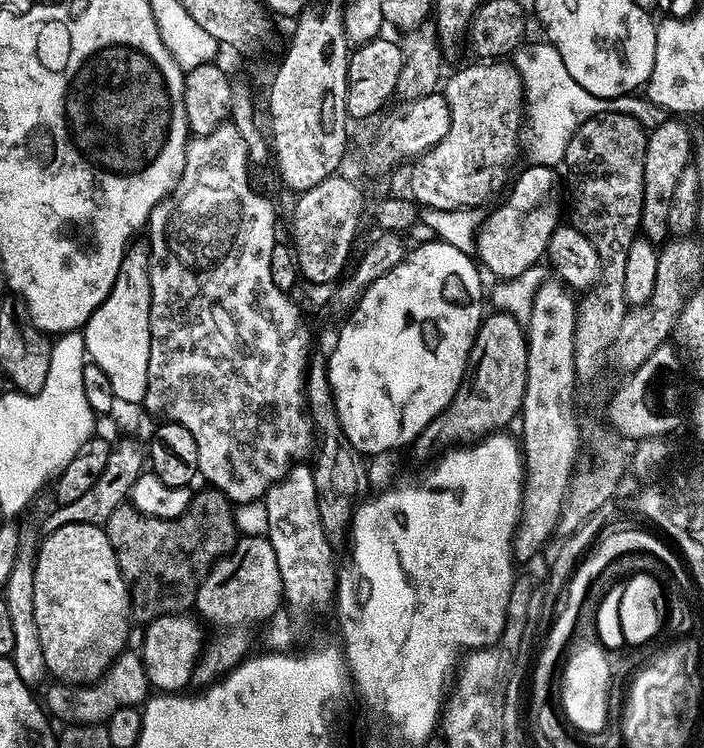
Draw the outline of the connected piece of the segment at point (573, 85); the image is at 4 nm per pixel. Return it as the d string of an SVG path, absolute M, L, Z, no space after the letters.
M546 40L526 42L512 56L513 68L520 76L524 92L525 144L527 161L537 166L559 167L565 158L566 146L573 134L590 118L602 113L622 113L643 126L646 130L656 128L668 119L664 108L652 103L645 95L628 93L618 98L600 99L582 89L566 70L566 64L558 50Z

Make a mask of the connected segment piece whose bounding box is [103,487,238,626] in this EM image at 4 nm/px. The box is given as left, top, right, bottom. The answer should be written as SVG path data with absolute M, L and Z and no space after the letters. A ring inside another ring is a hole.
M209 487L207 491L208 528L200 516L185 514L173 520L150 518L128 502L120 504L103 525L128 587L133 621L141 620L141 625L147 626L163 616L187 613L195 605L196 591L213 564L227 556L235 546L238 533L233 501L216 488ZM207 532L208 544L204 544Z

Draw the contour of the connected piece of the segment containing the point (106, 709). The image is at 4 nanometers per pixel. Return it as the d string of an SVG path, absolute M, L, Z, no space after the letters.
M131 650L121 652L110 667L91 684L52 682L44 690L42 704L47 715L52 718L57 716L58 719L64 720L60 722L65 725L104 724L116 710L120 710L122 707L135 708L143 705L150 695L143 655L139 651L131 652Z

